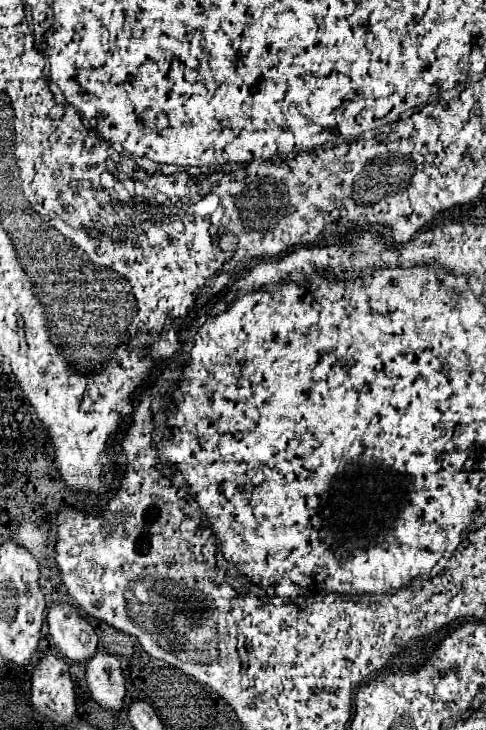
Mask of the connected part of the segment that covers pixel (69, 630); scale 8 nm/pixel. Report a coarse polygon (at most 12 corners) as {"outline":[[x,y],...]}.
{"outline":[[52,604],[52,644],[80,666],[98,650],[98,634],[72,604]]}

